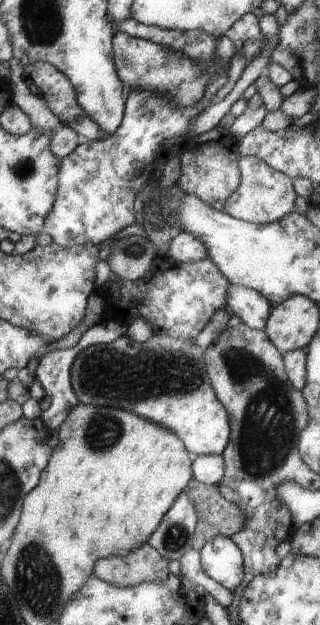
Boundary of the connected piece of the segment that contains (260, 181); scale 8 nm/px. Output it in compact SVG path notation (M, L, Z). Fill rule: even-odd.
M242 155L238 165L241 182L234 194L224 202L224 211L232 214L233 218L256 224L280 222L280 218L286 218L296 211L298 194L294 191L292 179L286 174L276 171L270 164L253 155Z

